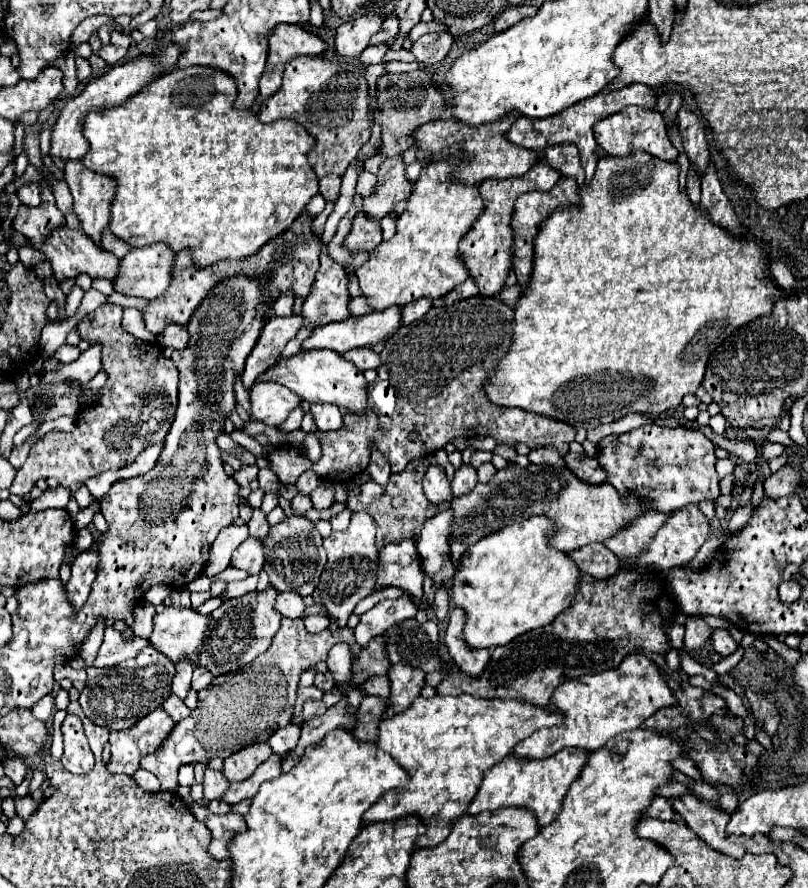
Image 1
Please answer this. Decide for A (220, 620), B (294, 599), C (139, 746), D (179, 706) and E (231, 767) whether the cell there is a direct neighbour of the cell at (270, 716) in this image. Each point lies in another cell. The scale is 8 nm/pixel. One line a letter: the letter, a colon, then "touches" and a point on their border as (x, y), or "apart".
A: touches (255, 657)
B: touches (292, 618)
C: touches (161, 745)
D: touches (184, 718)
E: touches (245, 747)

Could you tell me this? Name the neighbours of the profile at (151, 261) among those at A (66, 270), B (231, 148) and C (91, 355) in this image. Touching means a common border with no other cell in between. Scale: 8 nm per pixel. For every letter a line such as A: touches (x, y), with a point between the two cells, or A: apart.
A: touches (118, 272)
B: touches (155, 243)
C: apart

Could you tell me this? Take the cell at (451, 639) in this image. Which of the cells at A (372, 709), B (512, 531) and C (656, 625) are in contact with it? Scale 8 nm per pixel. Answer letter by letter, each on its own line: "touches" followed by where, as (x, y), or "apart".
A: apart
B: touches (464, 626)
C: touches (480, 672)

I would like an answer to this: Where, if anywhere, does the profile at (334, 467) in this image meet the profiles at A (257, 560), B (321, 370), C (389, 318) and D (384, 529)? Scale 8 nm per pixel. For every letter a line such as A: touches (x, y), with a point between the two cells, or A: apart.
A: apart
B: touches (365, 403)
C: touches (395, 333)
D: touches (406, 465)

